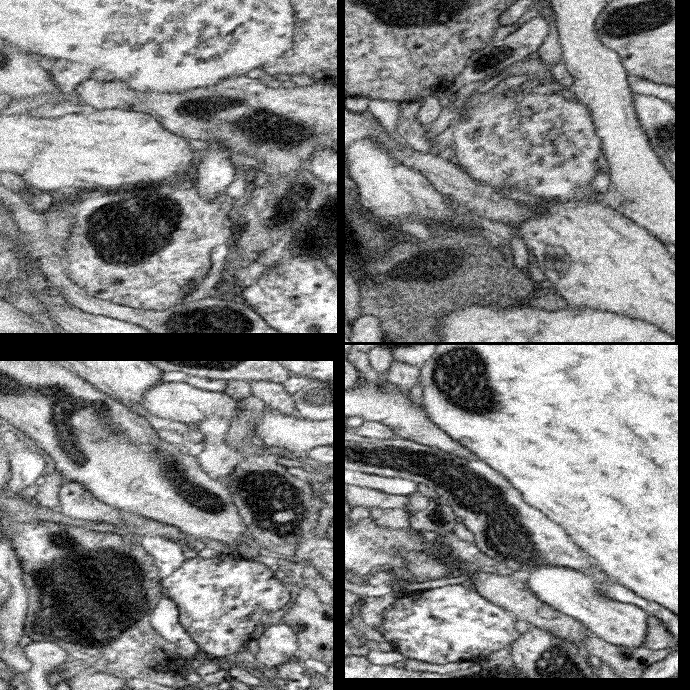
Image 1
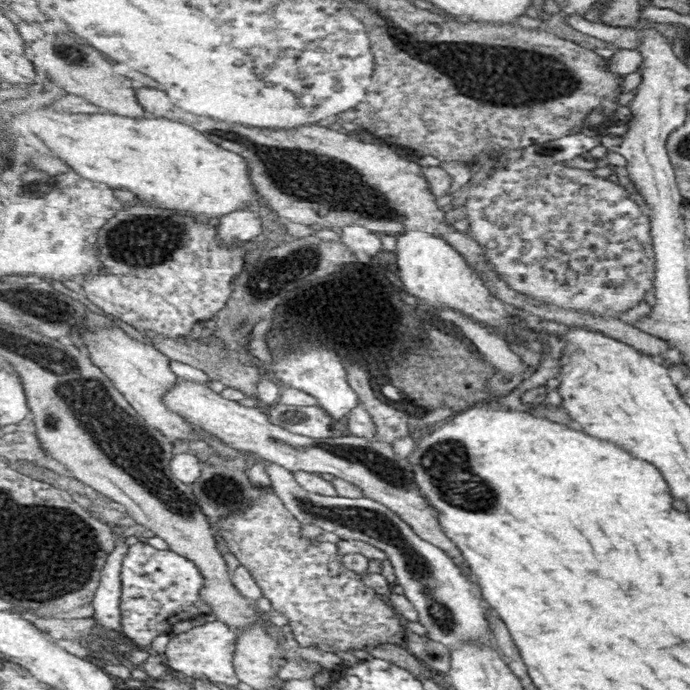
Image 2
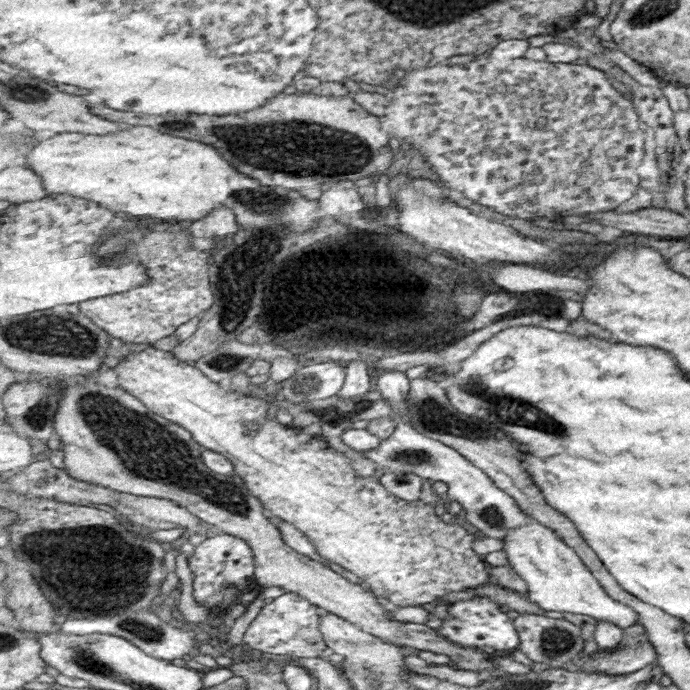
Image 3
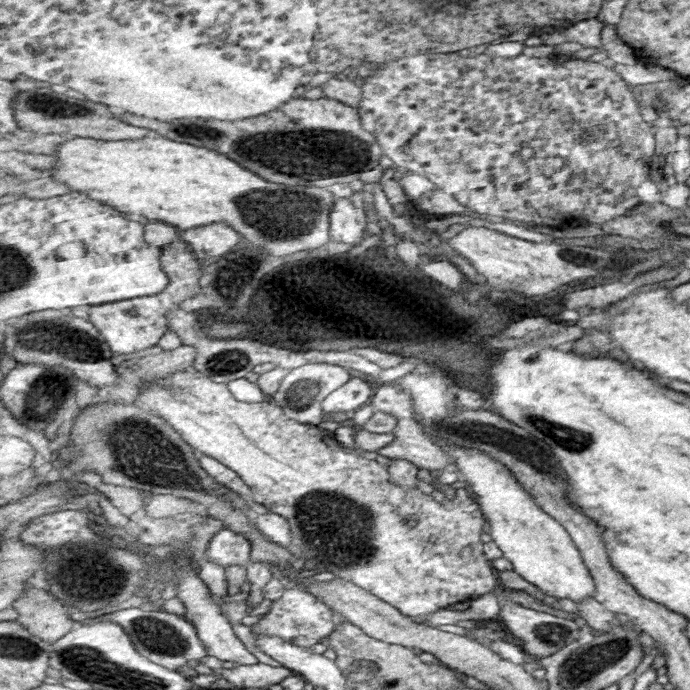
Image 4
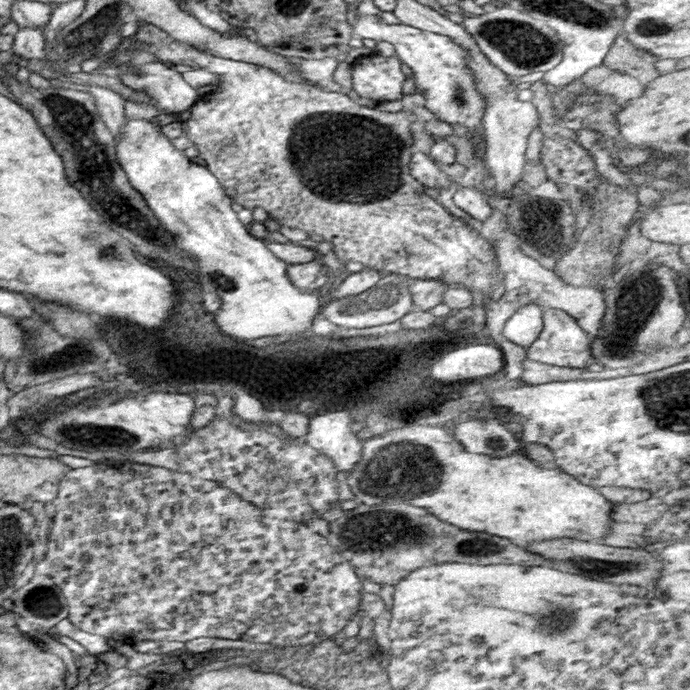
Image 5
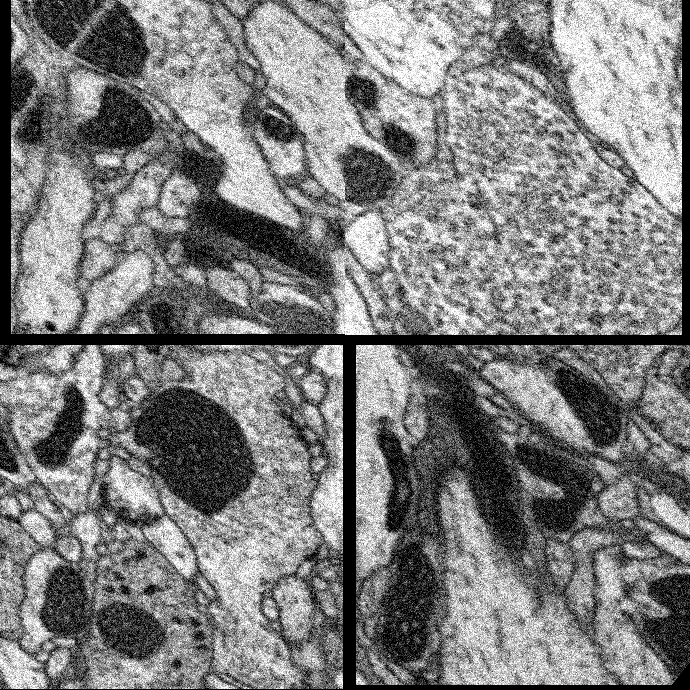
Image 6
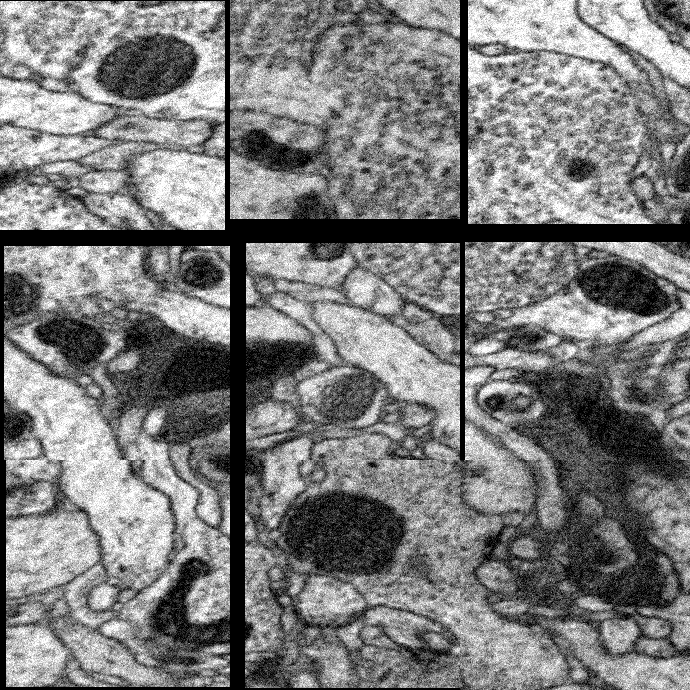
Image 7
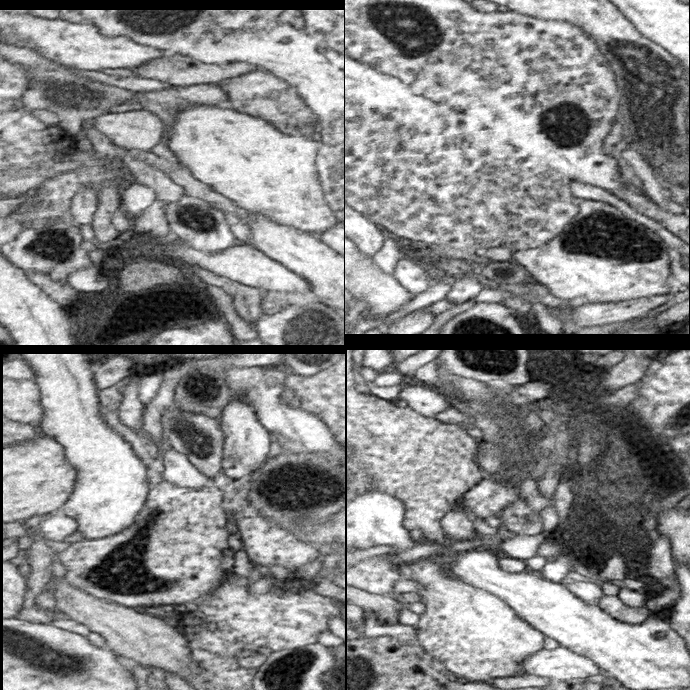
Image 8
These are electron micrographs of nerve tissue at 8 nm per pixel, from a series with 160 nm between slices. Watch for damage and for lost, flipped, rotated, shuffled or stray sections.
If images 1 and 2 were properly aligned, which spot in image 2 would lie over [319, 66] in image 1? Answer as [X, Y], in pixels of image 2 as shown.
[375, 124]

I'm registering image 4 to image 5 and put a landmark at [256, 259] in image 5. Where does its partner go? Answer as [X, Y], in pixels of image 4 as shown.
[431, 434]

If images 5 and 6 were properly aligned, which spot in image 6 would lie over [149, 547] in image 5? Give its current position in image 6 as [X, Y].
[594, 268]

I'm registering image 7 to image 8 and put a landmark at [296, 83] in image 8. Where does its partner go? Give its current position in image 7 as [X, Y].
[294, 119]

